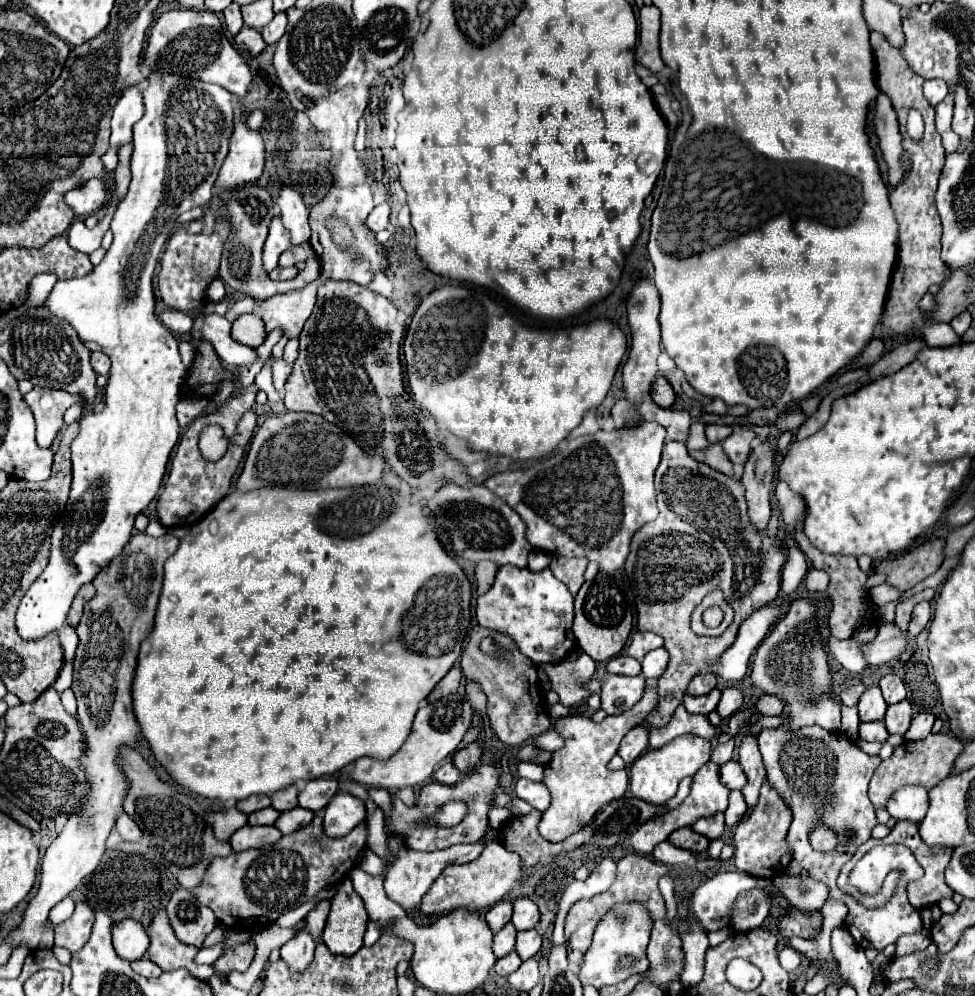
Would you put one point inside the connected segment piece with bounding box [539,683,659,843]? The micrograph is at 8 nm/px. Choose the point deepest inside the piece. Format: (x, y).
(580, 783)

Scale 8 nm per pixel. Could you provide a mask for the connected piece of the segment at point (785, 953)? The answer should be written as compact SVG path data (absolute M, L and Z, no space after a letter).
M788 945L779 953L778 958L780 965L786 971L794 971L802 962L801 954L793 951Z

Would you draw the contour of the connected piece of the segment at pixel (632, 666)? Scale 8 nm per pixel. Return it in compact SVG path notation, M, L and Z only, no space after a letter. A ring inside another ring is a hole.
M617 655L607 663L607 671L615 673L615 675L641 675L641 663L633 657L627 655Z

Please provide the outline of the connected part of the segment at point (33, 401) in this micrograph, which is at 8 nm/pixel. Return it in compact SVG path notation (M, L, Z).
M33 387L25 395L27 405L31 407L37 423L37 443L39 447L49 447L55 439L57 431L63 427L63 413L73 403L83 403L79 395L71 395L67 391Z

